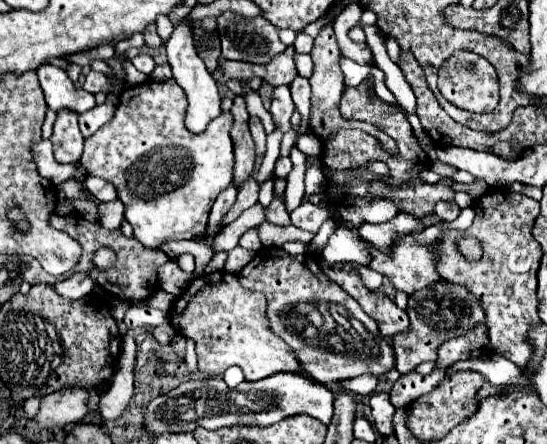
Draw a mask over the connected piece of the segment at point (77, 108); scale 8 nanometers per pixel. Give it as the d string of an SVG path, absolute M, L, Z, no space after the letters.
M42 64L37 69L37 75L50 110L54 110L54 112L72 110L76 114L82 114L96 106L94 96L84 90L76 90L72 80L66 76L66 72L62 68Z

